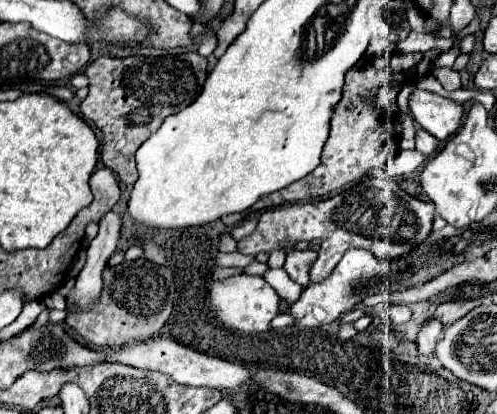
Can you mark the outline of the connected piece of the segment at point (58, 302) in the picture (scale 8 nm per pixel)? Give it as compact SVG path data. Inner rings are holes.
M57 291L52 292L51 294L47 294L47 296L44 296L43 301L46 306L49 306L49 309L66 309L65 297L60 295Z

